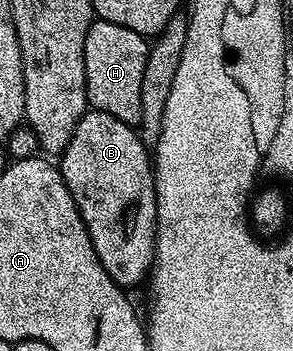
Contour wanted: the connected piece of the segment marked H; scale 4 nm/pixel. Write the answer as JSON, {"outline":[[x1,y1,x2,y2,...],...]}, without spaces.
{"outline":[[92,21,85,36,85,84,88,107,117,116,121,124,138,127,141,120,141,80,145,73,149,42,144,35,121,24]]}

